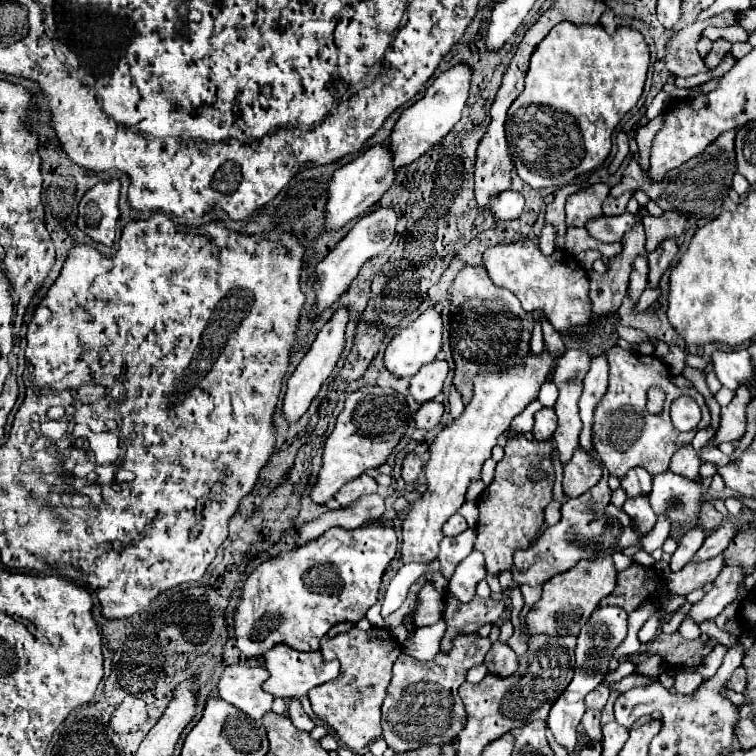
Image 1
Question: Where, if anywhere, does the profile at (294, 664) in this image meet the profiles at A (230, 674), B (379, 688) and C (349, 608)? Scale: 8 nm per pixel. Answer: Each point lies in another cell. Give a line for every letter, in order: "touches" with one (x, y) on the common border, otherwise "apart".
A: touches (264, 680)
B: touches (327, 661)
C: touches (288, 646)

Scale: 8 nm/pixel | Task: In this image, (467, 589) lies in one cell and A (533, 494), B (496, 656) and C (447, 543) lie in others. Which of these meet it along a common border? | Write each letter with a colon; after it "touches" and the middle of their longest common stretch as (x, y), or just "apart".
A: touches (484, 558)
B: apart
C: touches (459, 563)

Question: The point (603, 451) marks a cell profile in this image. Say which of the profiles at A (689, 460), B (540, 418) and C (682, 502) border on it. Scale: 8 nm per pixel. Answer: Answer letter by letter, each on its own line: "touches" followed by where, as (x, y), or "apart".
A: touches (675, 451)
B: apart
C: touches (660, 473)

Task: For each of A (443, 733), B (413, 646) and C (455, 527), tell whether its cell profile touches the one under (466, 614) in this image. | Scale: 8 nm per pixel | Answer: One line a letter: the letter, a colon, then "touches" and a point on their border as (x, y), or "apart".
A: touches (456, 636)
B: touches (444, 633)
C: apart

